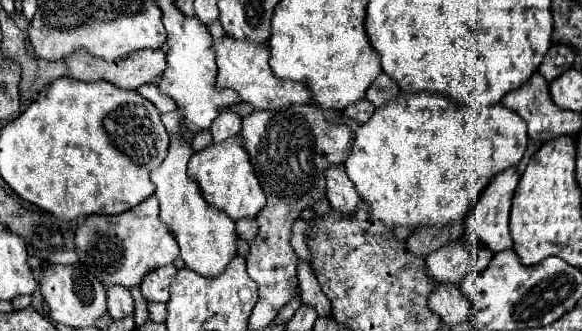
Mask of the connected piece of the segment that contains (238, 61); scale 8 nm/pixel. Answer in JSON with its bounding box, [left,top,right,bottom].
[213,34,313,110]

